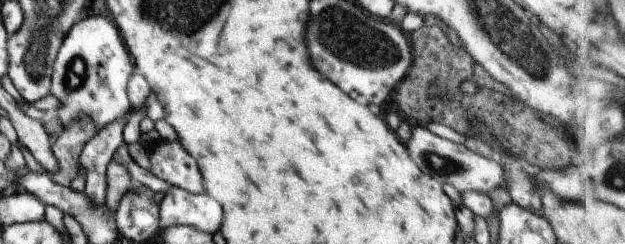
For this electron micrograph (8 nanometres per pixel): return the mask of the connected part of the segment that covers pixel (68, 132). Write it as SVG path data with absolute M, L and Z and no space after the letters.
M84 113L74 123L62 129L54 140L54 145L51 145L56 161L58 161L58 167L56 167L58 171L49 174L54 183L68 187L78 177L80 171L83 171L79 163L82 149L99 130L100 127L96 127L92 119L86 117Z

